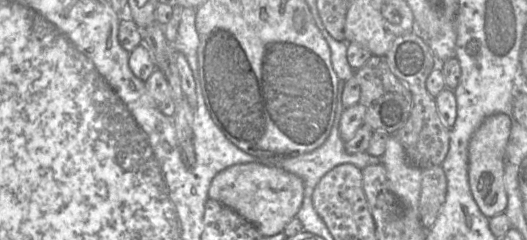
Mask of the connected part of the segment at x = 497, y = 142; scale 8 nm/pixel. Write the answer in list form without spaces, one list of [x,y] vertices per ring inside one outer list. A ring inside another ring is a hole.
[[[495,113],[483,120],[469,141],[469,186],[475,202],[487,218],[504,213],[507,207],[508,197],[504,182],[504,167],[510,130],[511,118],[504,113]]]

